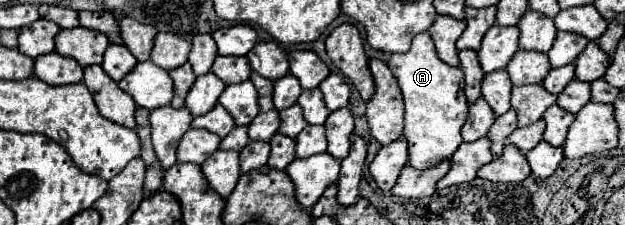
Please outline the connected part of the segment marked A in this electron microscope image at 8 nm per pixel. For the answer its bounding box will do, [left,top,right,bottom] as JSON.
[388,32,468,170]

